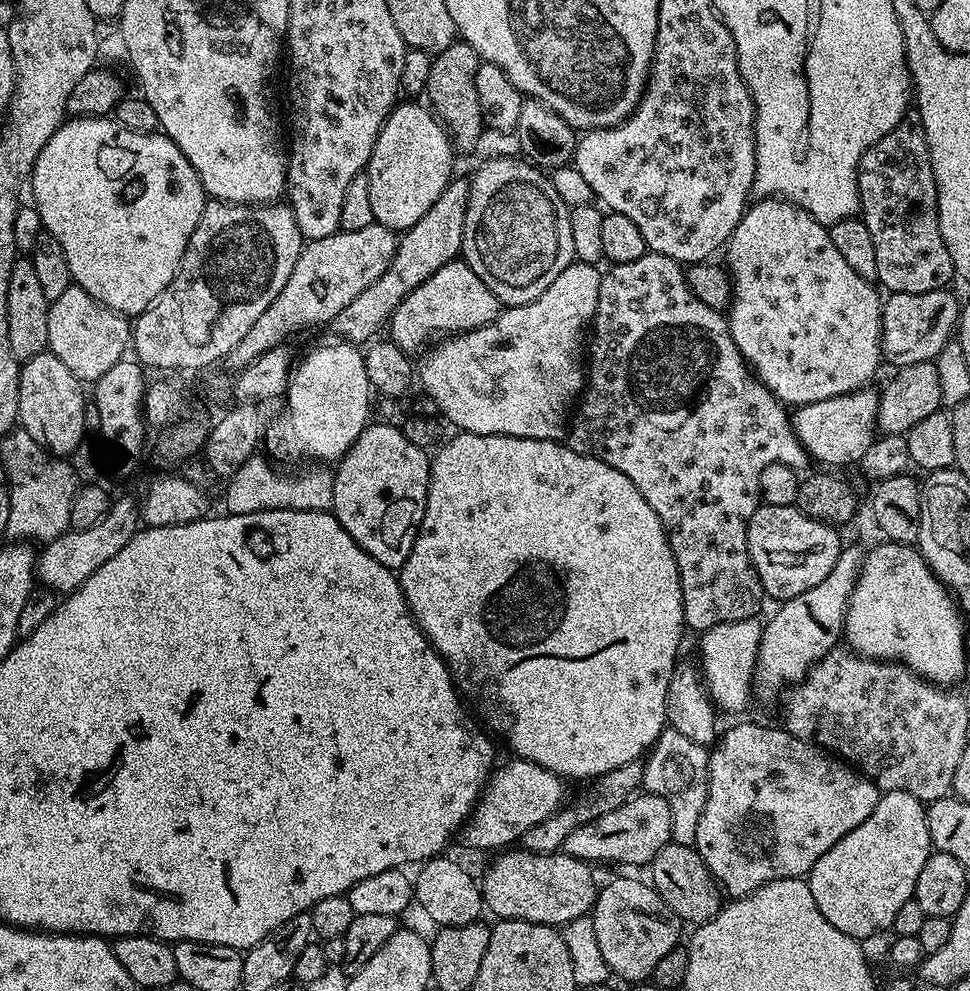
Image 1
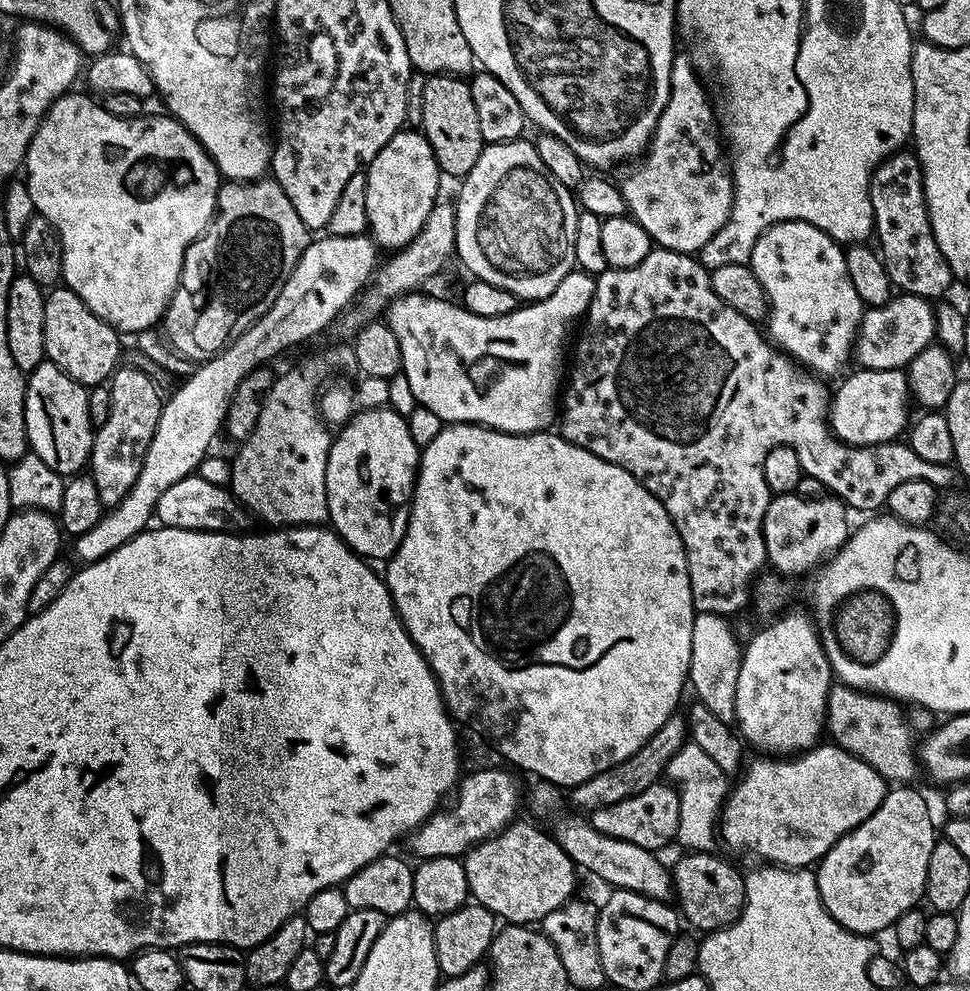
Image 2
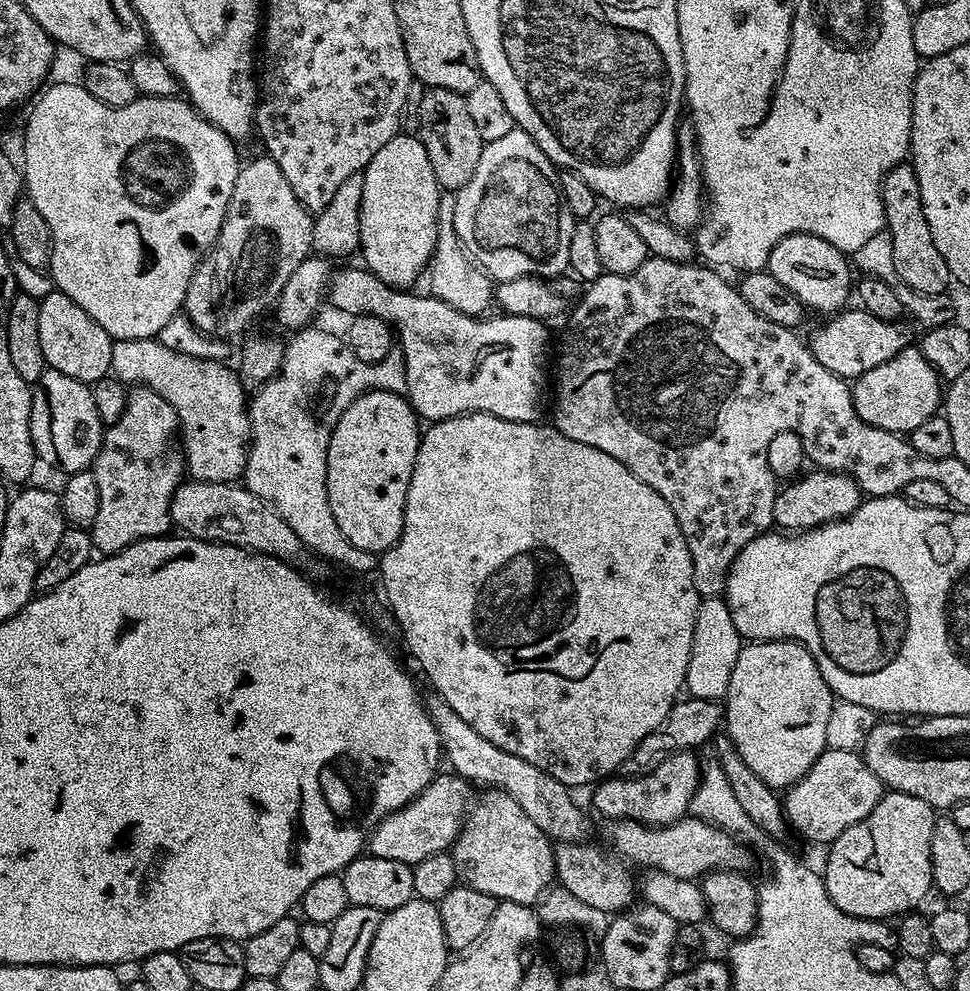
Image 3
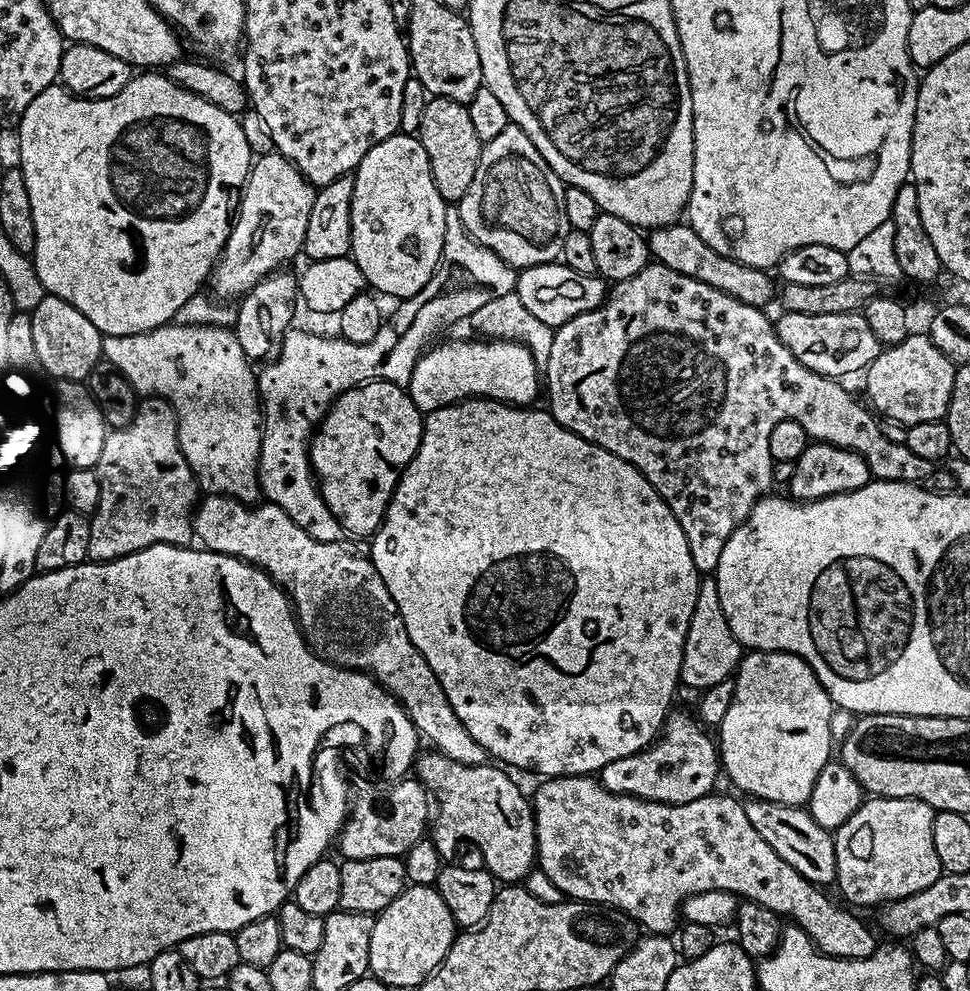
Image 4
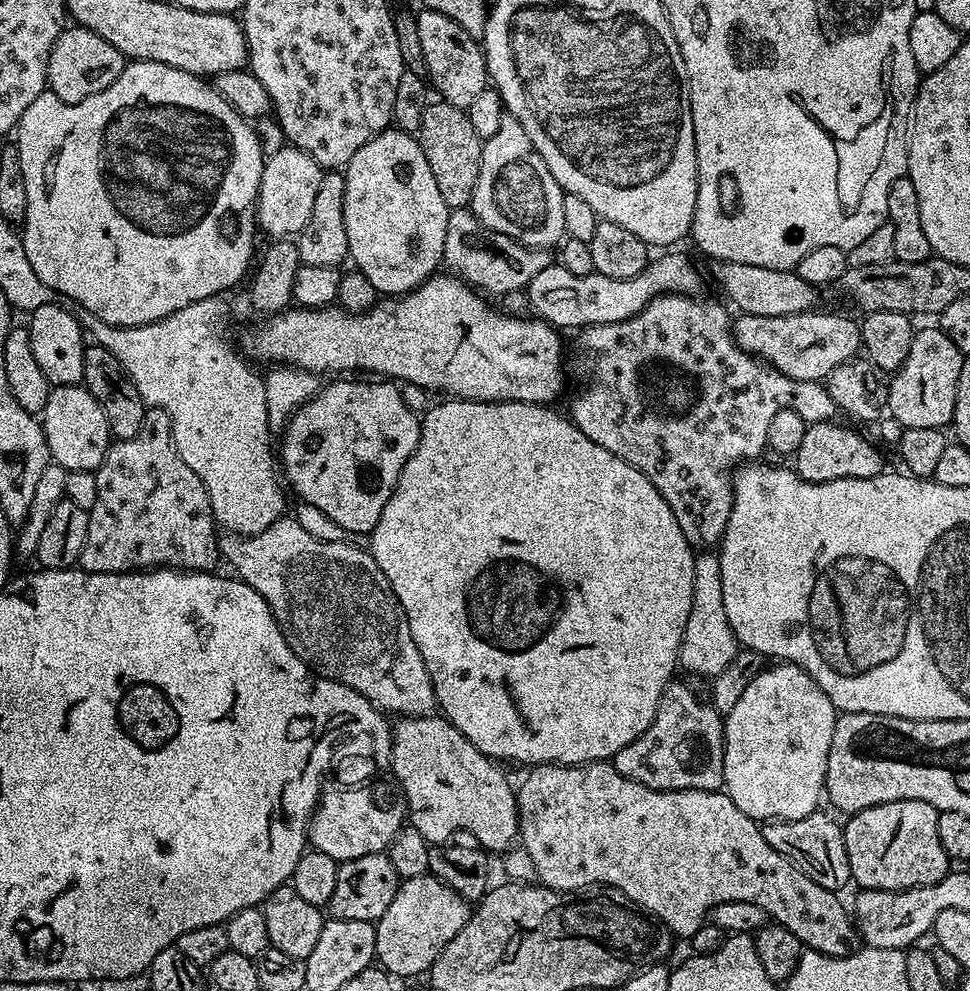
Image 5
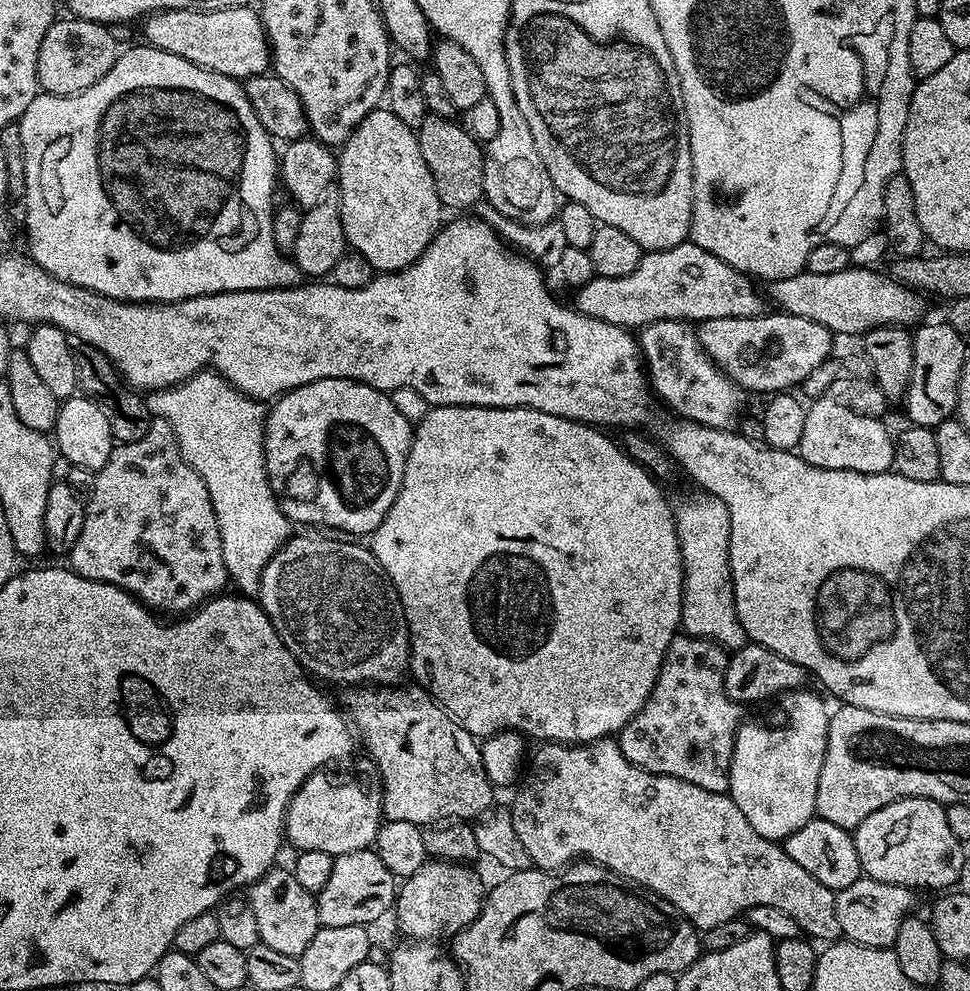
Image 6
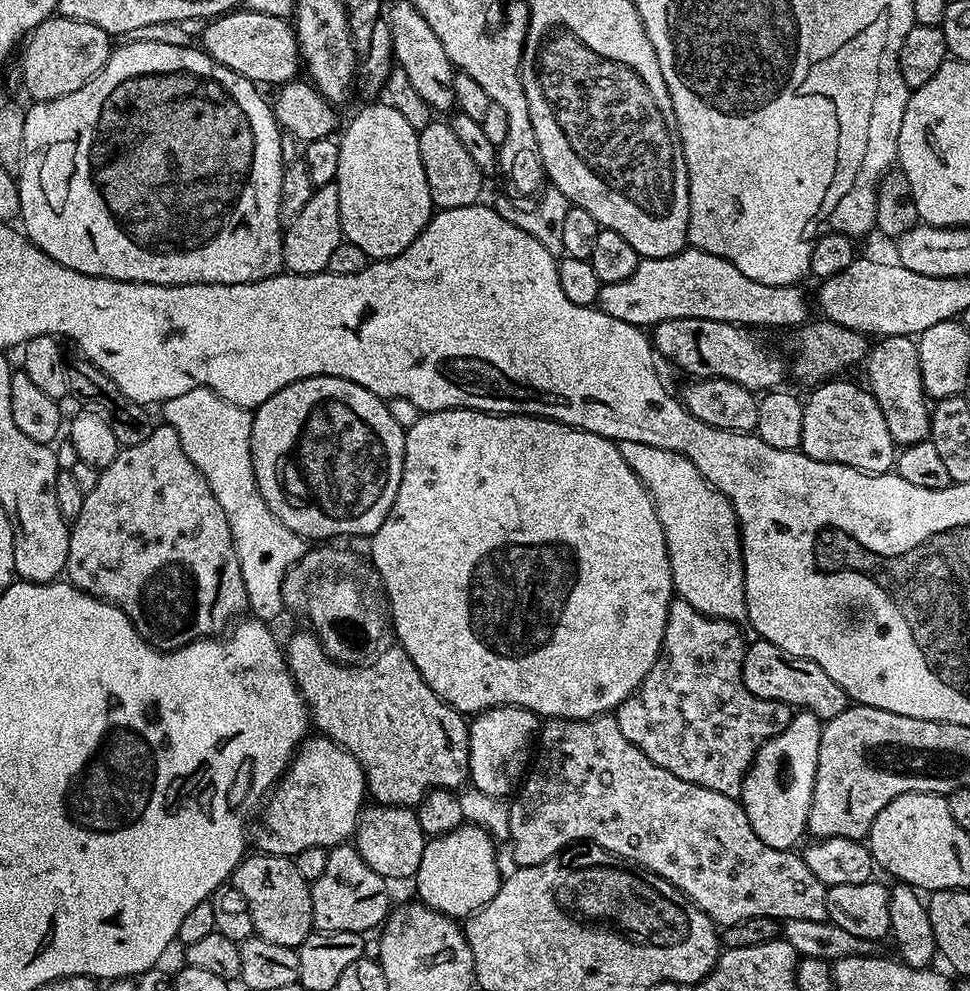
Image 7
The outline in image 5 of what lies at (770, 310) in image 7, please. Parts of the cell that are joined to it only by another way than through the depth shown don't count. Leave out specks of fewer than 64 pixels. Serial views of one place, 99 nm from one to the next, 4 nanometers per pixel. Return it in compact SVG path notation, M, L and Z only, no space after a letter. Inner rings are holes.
M668 250L665 256L653 259L634 278L606 278L597 272L585 276L570 274L558 262L553 262L542 274L537 274L528 283L526 295L539 319L551 324L557 330L576 328L583 330L592 324L609 324L634 318L654 298L659 296L700 296L703 293L704 280L696 269L696 264L680 252Z

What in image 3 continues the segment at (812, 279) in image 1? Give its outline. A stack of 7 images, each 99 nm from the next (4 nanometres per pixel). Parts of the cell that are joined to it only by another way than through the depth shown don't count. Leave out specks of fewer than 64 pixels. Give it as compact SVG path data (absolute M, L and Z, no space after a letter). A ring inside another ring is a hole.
M810 234L784 236L782 242L770 250L766 270L778 278L778 282L782 282L790 294L797 296L805 309L811 311L813 308L816 312L828 312L824 314L839 313L847 305L844 303L847 302L848 295L851 297L854 292L854 272L849 257L830 246L830 242Z

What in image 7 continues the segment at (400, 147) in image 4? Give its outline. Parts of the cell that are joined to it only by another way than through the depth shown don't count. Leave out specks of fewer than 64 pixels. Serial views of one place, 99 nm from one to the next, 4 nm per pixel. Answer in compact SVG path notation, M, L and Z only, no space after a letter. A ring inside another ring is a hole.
M381 102L381 104L366 105L349 122L348 129L344 132L344 137L339 137L338 143L340 145L338 174L334 182L338 186L338 214L344 231L343 239L349 244L359 246L372 260L388 260L392 256L402 254L406 250L406 246L410 246L410 242L414 242L414 238L418 238L420 231L428 225L428 221L434 215L434 205L430 198L430 186L426 186L426 170L422 170L422 154L418 154L418 131L413 126L410 126L409 122L406 122L398 110L392 108L387 102Z

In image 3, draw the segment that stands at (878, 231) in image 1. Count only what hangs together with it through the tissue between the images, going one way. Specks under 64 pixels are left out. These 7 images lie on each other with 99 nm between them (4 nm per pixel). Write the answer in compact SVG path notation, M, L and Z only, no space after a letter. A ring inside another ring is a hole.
M905 162L894 166L884 176L880 187L882 206L884 207L884 227L894 242L894 270L910 290L918 290L918 294L944 294L949 291L950 277L946 261L938 254L938 246L934 246L934 237L930 235L930 226L926 226L926 214L922 210L922 190L918 190L918 174L911 163Z

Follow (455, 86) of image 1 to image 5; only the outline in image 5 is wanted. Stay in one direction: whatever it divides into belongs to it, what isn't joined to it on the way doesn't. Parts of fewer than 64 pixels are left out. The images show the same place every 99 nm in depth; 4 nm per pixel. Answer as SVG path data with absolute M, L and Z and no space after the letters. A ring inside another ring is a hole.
M443 102L429 103L422 114L418 139L430 162L430 174L442 193L442 202L451 210L468 208L474 198L474 185L478 183L478 166L482 166L484 149L480 135L474 131L467 111Z

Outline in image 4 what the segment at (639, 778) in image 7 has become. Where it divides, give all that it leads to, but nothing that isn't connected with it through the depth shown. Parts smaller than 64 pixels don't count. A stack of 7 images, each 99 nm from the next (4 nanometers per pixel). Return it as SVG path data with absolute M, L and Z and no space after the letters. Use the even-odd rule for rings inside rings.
M592 774L545 779L530 796L536 819L536 864L567 899L624 912L641 929L652 934L677 931L676 919L681 919L686 898L710 890L726 890L745 901L761 904L801 928L825 956L839 960L870 958L878 947L875 934L854 913L847 912L852 910L839 908L821 885L811 884L790 862L782 862L762 839L762 834L754 830L746 818L743 803L736 801L735 795L716 795L709 794L694 802L663 804L614 794Z

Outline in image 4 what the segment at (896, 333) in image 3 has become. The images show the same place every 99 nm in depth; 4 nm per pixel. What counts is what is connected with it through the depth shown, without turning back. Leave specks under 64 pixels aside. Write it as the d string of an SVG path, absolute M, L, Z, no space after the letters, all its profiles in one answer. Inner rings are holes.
M784 312L781 320L775 321L776 333L806 366L806 370L814 370L823 376L833 378L845 378L851 372L863 373L869 364L882 350L880 340L874 336L874 330L870 330L870 322L860 312L847 312L846 314L798 314L797 312Z

